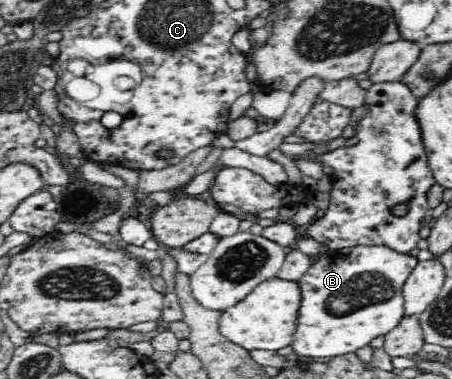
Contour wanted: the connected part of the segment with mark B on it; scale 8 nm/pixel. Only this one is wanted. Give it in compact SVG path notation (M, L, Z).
M358 245L346 247L338 250L332 250L322 256L314 259L312 264L308 267L307 273L298 281L299 288L301 291L301 306L299 310L299 316L297 318L297 330L295 331L293 342L291 346L294 348L294 353L305 357L316 357L316 358L334 358L354 353L357 350L366 346L378 338L378 336L386 336L388 332L395 330L396 326L400 325L400 322L405 318L405 299L403 294L404 286L408 280L408 276L414 270L419 260L410 255L409 253L402 254L396 250L388 248L384 245Z

